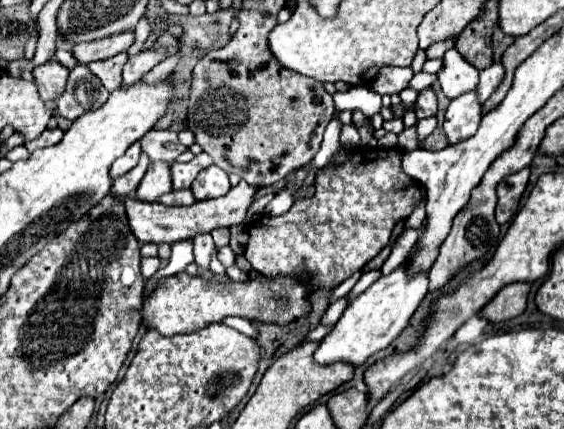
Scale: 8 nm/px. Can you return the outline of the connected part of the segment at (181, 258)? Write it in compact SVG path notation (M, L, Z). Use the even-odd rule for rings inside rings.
M177 241L177 243L173 243L173 253L171 253L171 259L169 259L169 265L161 267L159 271L148 279L144 288L144 297L149 296L159 279L185 271L191 261L193 261L193 245L191 245L191 241Z

